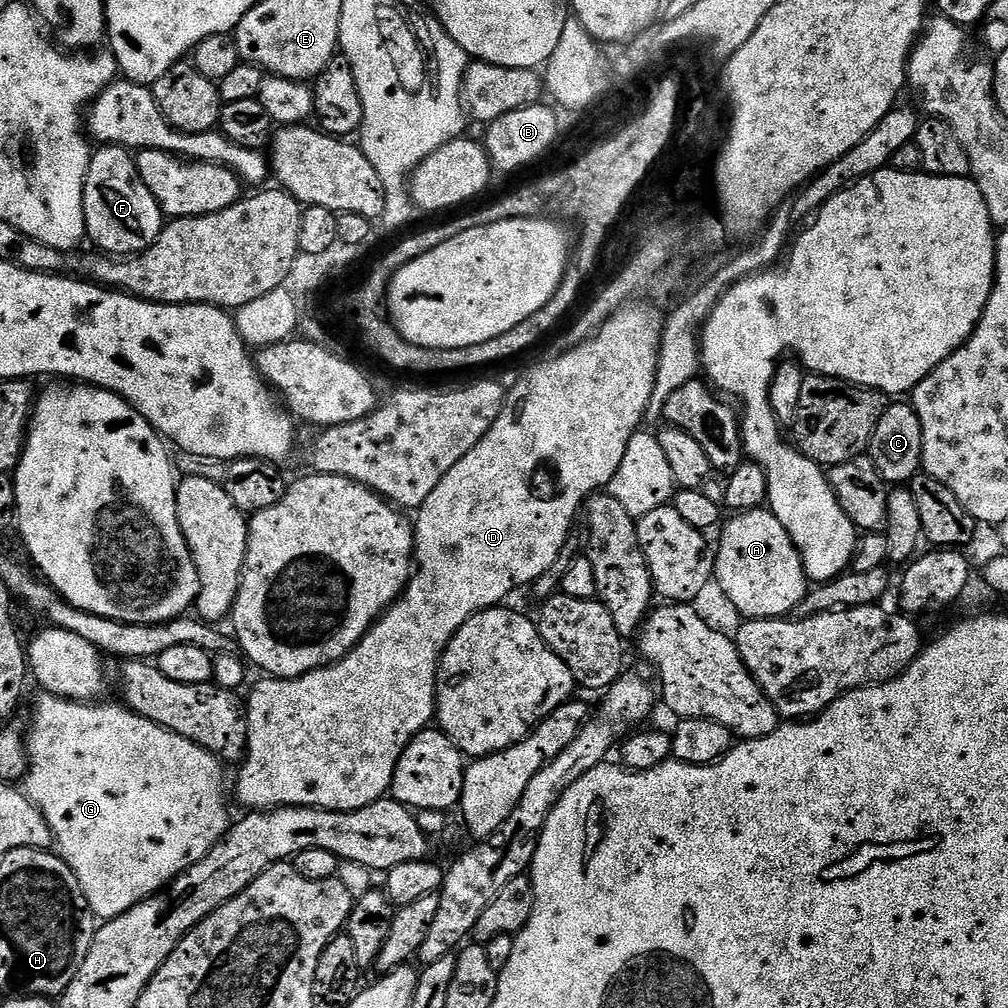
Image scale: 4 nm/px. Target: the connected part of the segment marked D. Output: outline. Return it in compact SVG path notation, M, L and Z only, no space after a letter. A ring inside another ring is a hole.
M621 310L608 319L600 329L597 330L594 336L589 336L588 339L576 345L575 348L569 348L561 351L561 356L556 356L553 360L544 360L537 368L532 368L520 381L517 382L513 388L507 389L504 397L504 405L502 410L498 414L496 421L490 426L490 430L485 434L478 443L474 446L474 450L470 450L470 454L466 454L452 467L449 472L444 475L442 482L438 482L438 486L434 486L434 490L430 490L430 494L426 498L426 502L422 502L420 507L415 509L414 512L414 564L415 572L409 575L408 583L403 589L402 595L395 602L388 605L384 609L382 615L369 627L368 631L364 633L360 641L357 642L348 653L341 657L340 660L336 660L332 664L326 664L323 668L315 668L313 672L306 672L301 676L295 676L289 680L277 680L275 678L260 678L256 685L252 688L252 693L249 694L248 700L246 696L246 748L248 744L248 761L240 768L240 773L236 776L236 796L245 804L245 809L248 810L267 810L269 808L324 808L327 812L353 812L358 810L362 806L370 806L375 800L385 799L386 793L392 787L392 775L396 769L396 763L400 760L400 756L404 753L404 747L408 745L408 741L412 737L417 736L420 732L423 732L425 728L429 727L433 723L436 715L436 666L440 663L440 655L444 653L444 647L448 645L448 639L459 630L463 624L475 614L475 612L481 612L487 608L497 607L508 595L511 594L515 588L520 588L523 584L532 584L539 576L544 576L552 567L557 567L560 559L560 552L564 548L564 544L570 540L570 534L568 531L572 528L572 519L576 516L576 511L581 511L582 505L587 501L588 497L594 492L601 491L605 486L608 486L615 476L617 468L623 458L625 449L627 448L628 442L632 436L641 427L641 420L644 414L644 410L649 406L652 401L652 390L656 380L656 363L658 362L658 354L660 353L660 334L664 330L665 317L659 316L658 313L650 310L648 312L628 312L629 310Z

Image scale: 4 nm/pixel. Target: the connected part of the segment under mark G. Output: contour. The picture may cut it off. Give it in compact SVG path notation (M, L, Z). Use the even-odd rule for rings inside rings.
M47 694L41 697L36 704L36 709L32 712L32 729L28 732L29 768L24 776L22 791L33 808L44 816L54 841L55 851L64 861L74 884L76 879L75 887L78 892L80 887L89 910L96 916L104 916L100 918L120 916L134 905L147 900L149 896L155 896L161 888L175 880L189 864L197 864L228 831L230 819L228 820L228 812L224 809L224 792L220 789L220 768L216 765L217 757L202 746L182 738L176 732L171 732L169 728L158 726L145 716L129 712L123 706L115 708L112 704L100 704L104 702L65 700L63 696Z

